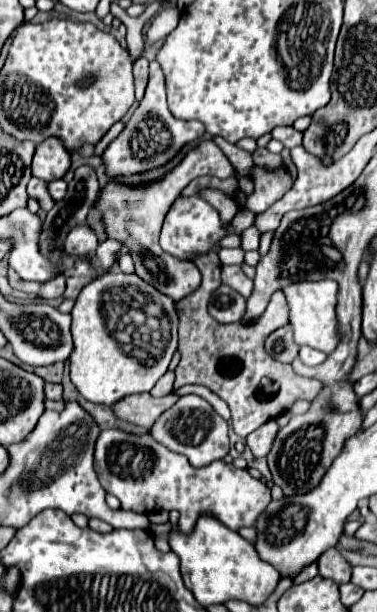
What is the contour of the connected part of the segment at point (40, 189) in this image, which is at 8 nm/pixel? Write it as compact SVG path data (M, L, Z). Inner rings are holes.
M32 178L30 184L28 184L28 196L34 198L34 200L38 200L40 210L44 210L44 212L48 212L54 206L54 200L50 200L50 194L46 190L46 182L44 180Z

